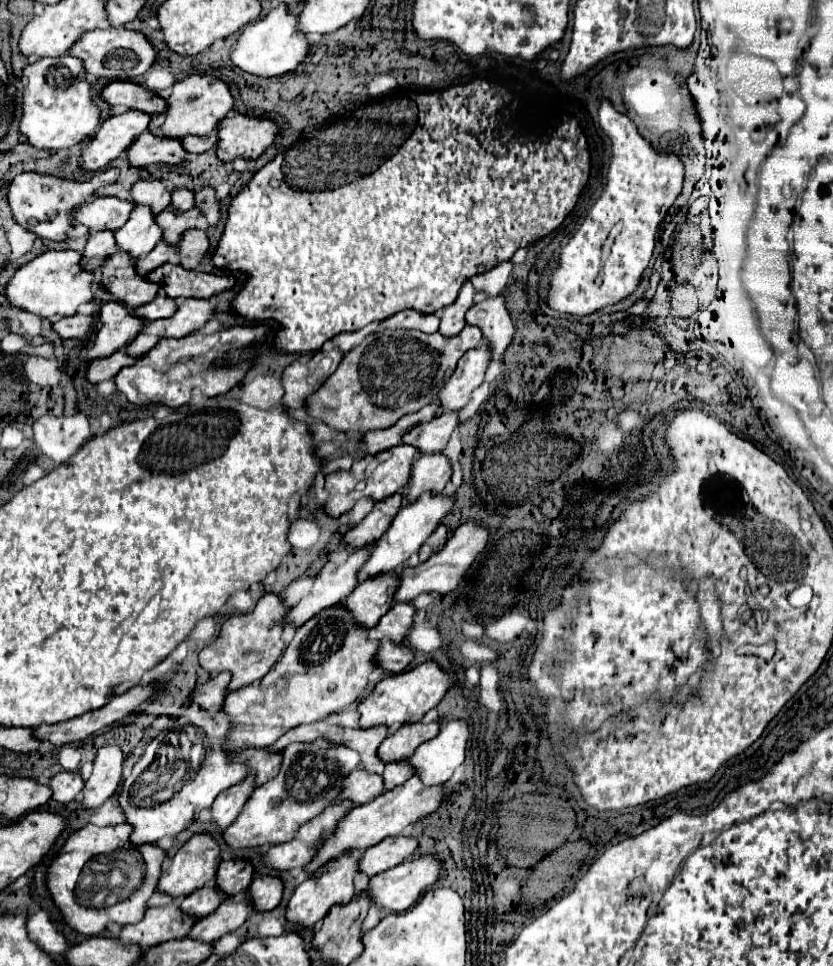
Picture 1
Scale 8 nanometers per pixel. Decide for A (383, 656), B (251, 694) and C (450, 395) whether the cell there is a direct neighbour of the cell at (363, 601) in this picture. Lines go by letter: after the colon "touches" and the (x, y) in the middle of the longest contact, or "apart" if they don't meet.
A: apart
B: touches (352, 617)
C: apart

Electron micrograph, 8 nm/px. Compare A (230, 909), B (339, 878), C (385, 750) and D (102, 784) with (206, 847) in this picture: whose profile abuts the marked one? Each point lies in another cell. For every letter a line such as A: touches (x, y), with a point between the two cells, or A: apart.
A: apart
B: apart
C: apart
D: apart

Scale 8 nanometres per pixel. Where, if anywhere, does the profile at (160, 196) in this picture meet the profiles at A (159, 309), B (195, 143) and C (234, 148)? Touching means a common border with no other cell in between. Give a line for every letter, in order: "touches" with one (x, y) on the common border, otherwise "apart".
A: apart
B: apart
C: apart

